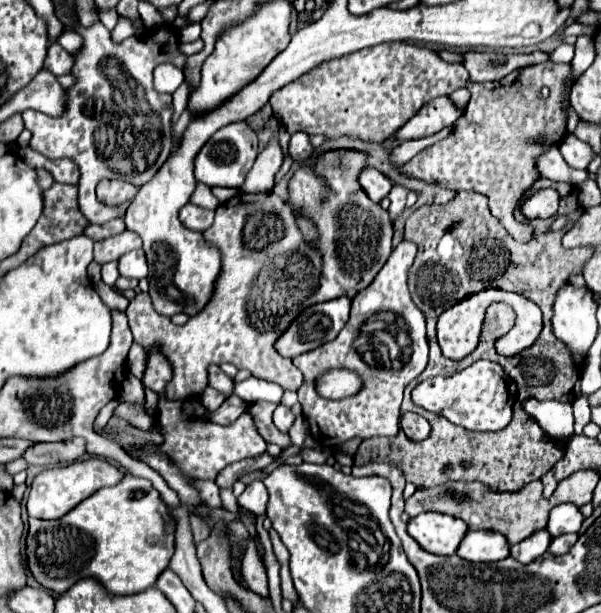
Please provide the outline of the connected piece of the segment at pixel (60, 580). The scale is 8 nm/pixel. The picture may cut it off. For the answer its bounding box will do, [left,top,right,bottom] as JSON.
[26,476,174,594]

